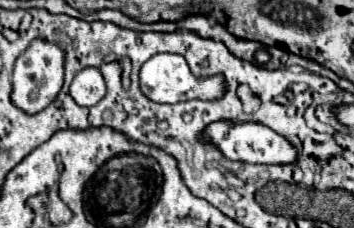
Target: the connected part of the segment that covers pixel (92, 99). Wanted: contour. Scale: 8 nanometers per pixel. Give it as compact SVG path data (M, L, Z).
M84 68L76 74L70 94L80 106L94 106L98 104L106 94L106 82L102 78L102 72L98 68Z

